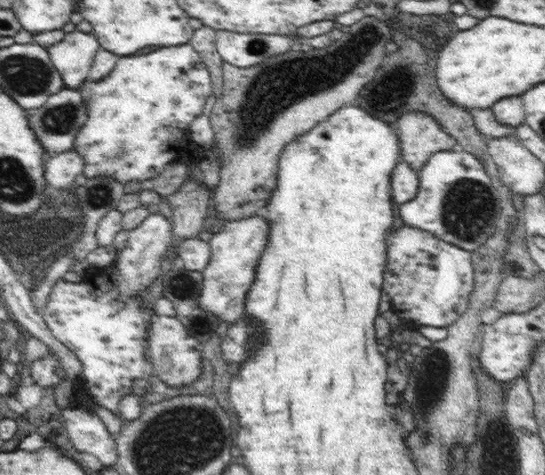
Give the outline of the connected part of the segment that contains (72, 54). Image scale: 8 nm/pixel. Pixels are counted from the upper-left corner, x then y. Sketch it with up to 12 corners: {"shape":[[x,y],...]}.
{"shape":[[74,30],[46,49],[64,88],[86,82],[101,46]]}

